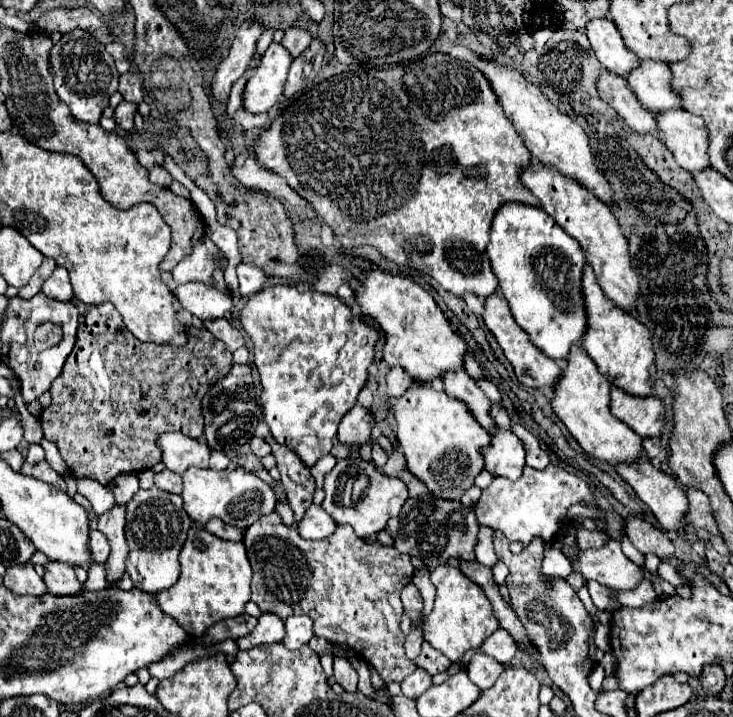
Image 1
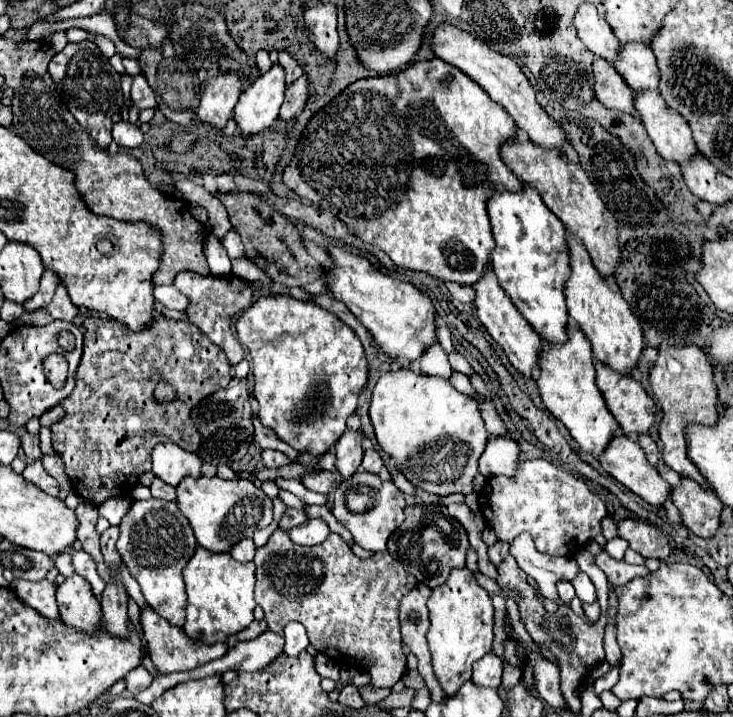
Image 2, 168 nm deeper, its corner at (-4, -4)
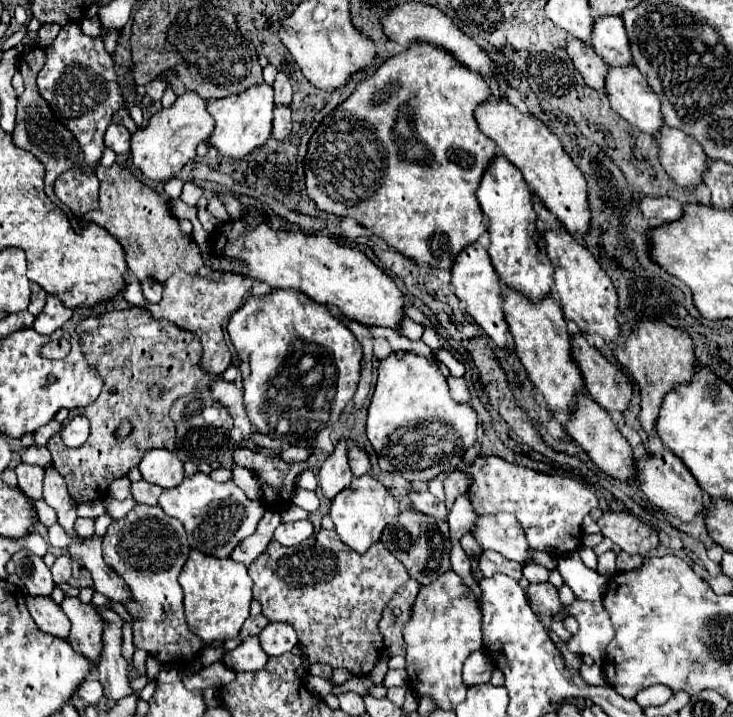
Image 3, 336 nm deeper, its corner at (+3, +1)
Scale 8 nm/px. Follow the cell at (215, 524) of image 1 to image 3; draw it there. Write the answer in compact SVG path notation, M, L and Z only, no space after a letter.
M267 511L267 519L261 519L257 531L251 537L247 537L245 541L241 541L241 545L237 545L237 549L233 549L231 559L237 563L243 563L243 565L251 565L261 555L261 551L265 551L265 547L269 545L271 537L273 537L273 531L277 529L279 523L281 523L279 513Z

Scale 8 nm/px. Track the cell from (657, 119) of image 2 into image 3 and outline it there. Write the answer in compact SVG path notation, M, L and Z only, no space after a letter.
M637 67L609 69L607 97L611 107L633 127L651 137L659 135L661 125L665 123L661 103Z

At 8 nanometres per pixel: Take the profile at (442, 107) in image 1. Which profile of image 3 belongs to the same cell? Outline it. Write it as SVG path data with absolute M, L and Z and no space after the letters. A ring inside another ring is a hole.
M423 43L411 45L407 51L395 55L395 57L389 57L373 75L361 79L357 83L355 91L343 103L339 103L329 115L323 117L323 121L319 123L319 127L315 129L315 133L307 145L307 153L305 153L305 161L303 161L305 163L305 195L309 199L313 199L321 211L355 219L359 225L367 227L373 235L377 235L397 253L401 253L409 259L415 259L421 265L449 271L453 267L453 261L457 259L457 253L461 253L461 249L475 243L479 239L479 235L485 233L483 211L475 199L475 191L477 191L481 177L483 177L485 169L489 167L491 159L495 159L495 155L497 155L497 145L493 145L493 141L489 141L479 131L477 121L475 121L475 109L477 109L477 105L485 103L489 99L491 99L491 89L481 79L481 75L459 65L459 61L455 61L455 57L451 57L451 53L447 53L445 49L435 47L435 45L423 45ZM389 85L397 85L399 89L393 93L387 93L385 87L389 87ZM375 93L381 97L377 103L375 103Z

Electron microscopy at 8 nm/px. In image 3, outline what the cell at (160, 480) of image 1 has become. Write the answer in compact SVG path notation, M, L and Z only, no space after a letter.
M137 481L131 483L131 491L133 491L133 499L137 503L145 503L145 505L157 505L159 495L161 495L161 487L159 485L149 485L149 481Z

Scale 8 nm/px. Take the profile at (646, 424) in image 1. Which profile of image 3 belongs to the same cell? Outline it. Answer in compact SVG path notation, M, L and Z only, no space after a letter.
M583 335L573 337L573 359L579 363L585 387L593 401L607 411L625 413L633 399L633 383Z

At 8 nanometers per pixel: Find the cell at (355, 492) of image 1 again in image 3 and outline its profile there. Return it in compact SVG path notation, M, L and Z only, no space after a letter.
M373 475L353 477L351 485L345 487L331 501L329 515L335 523L335 531L345 545L349 545L357 553L365 553L373 543L379 541L383 529L399 515L399 501L381 485Z

